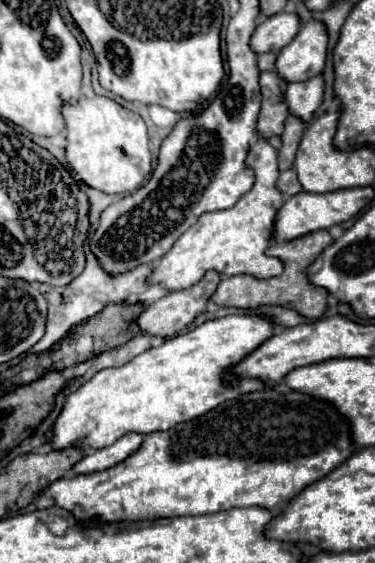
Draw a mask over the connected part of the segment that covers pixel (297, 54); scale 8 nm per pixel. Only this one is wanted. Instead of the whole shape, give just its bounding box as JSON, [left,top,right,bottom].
[276,19,328,81]

